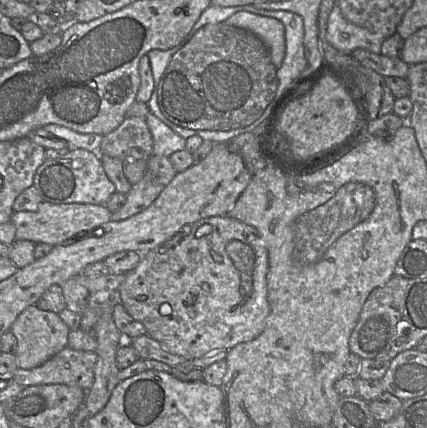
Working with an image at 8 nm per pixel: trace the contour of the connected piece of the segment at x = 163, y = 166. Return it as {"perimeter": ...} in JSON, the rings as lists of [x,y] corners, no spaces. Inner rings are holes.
{"perimeter":[[[152,154],[146,161],[143,178],[132,185],[125,204],[112,214],[113,221],[122,221],[149,207],[177,174],[167,156]]]}

